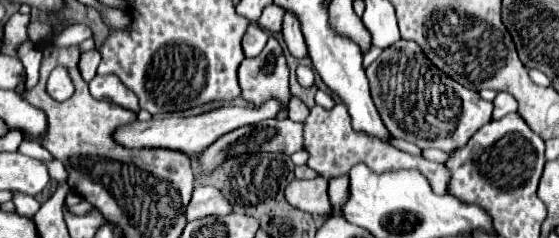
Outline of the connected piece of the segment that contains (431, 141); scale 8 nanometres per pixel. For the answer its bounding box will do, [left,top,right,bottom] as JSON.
[366,39,492,153]

